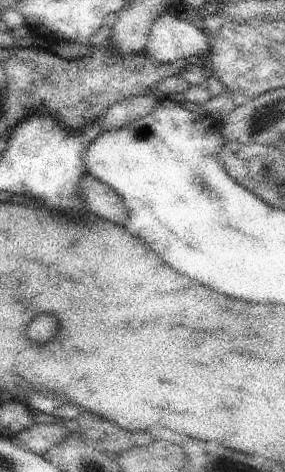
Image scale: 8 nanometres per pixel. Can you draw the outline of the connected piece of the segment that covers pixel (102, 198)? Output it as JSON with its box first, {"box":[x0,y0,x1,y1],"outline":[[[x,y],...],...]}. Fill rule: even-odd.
{"box":[81,173,129,227],"outline":[[[89,173],[85,175],[81,185],[83,186],[84,204],[88,211],[120,227],[129,225],[129,215],[124,200],[116,190],[112,189],[112,186],[107,186]]]}

